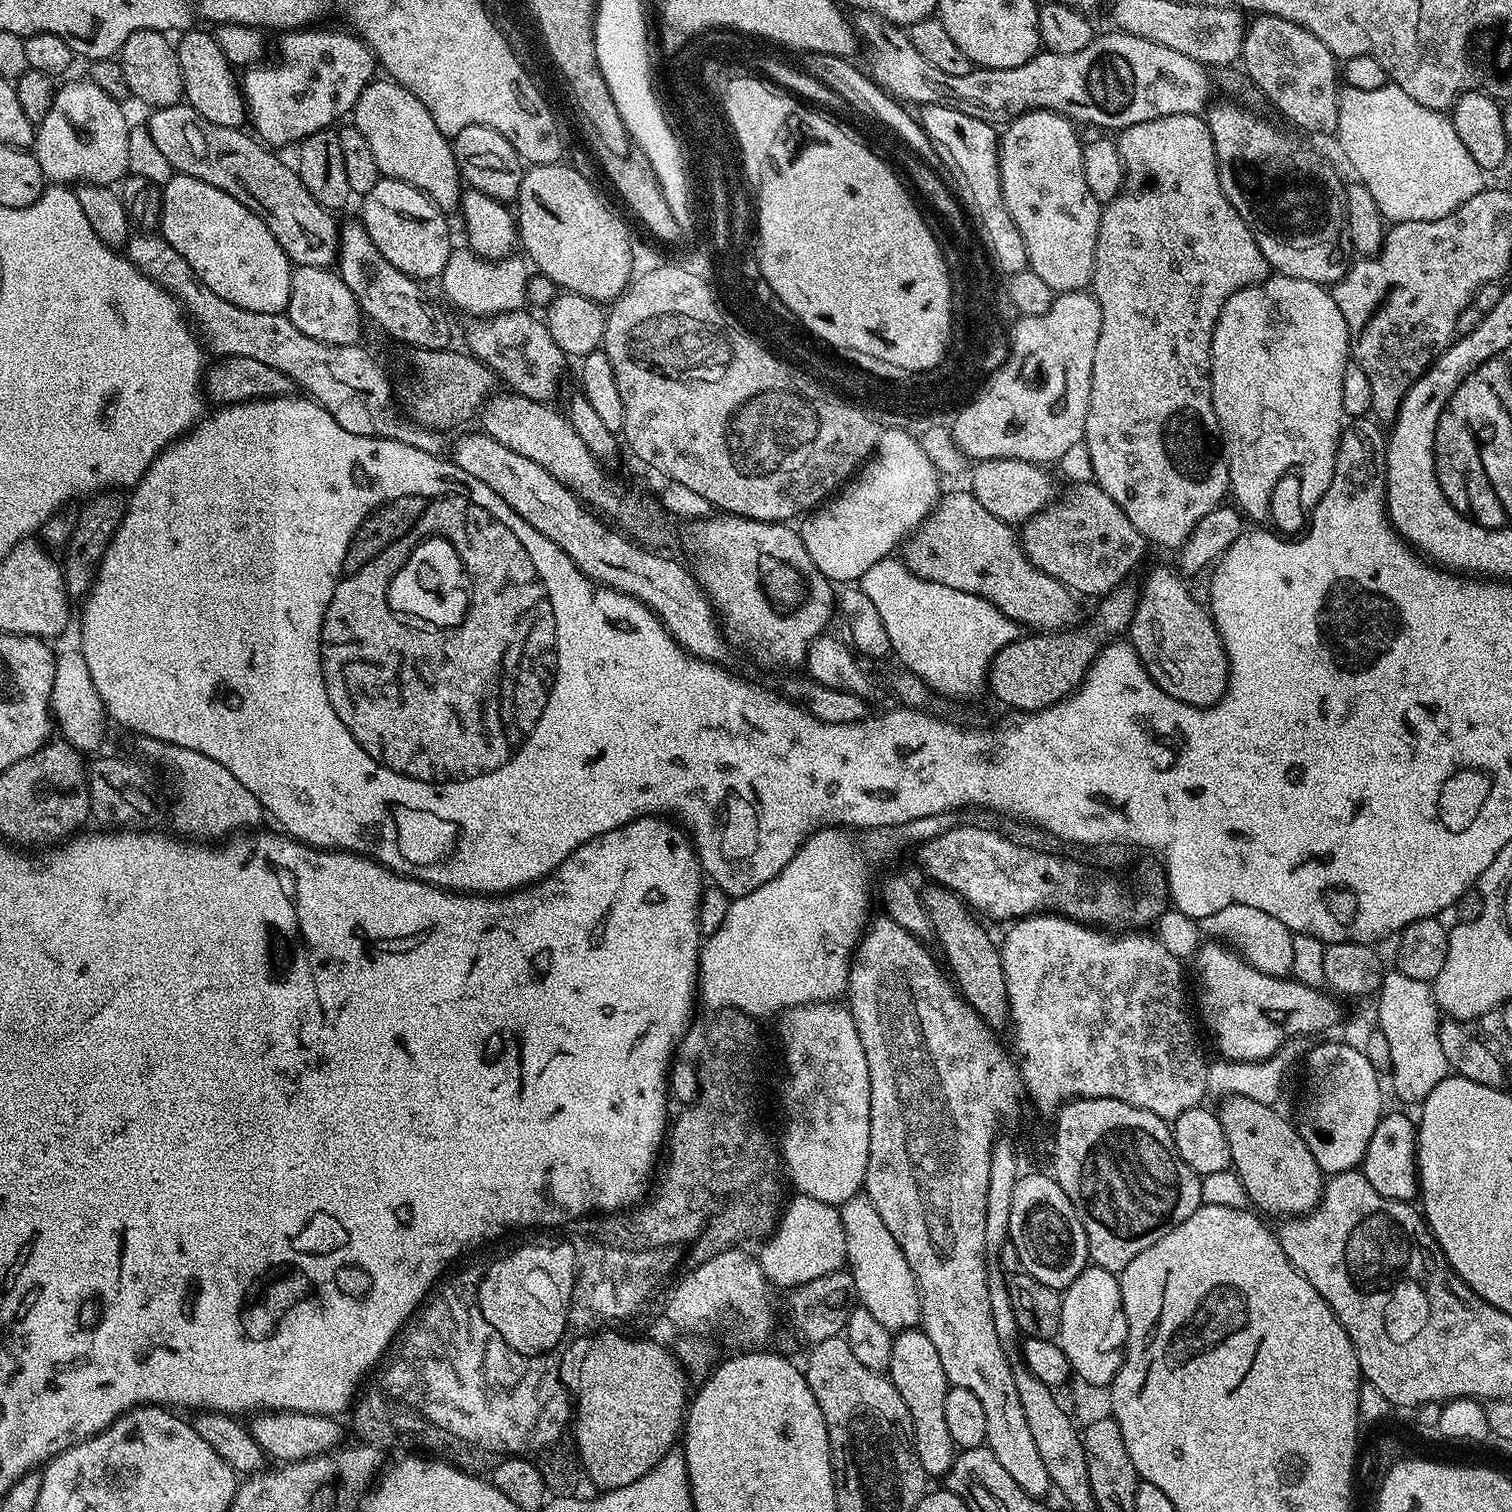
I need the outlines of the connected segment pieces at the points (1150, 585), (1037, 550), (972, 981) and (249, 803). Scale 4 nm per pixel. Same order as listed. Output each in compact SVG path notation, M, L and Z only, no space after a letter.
M1168 568L1149 570L1148 577L1139 589L1139 600L1126 636L1136 652L1139 663L1144 665L1147 675L1156 681L1156 685L1163 692L1195 708L1213 708L1228 693L1230 652L1212 620L1211 611L1203 603L1200 605L1188 593L1187 586L1183 584L1185 581L1175 571L1173 572Z
M1080 482L1069 488L1064 500L1057 499L1045 505L1040 512L1023 522L1022 547L1028 561L1039 572L1050 574L1081 597L1101 598L1129 579L1127 576L1139 566L1140 559L1144 556L1146 541L1141 532L1134 530L1134 522L1122 514L1118 502L1114 502L1114 498L1110 498L1110 494L1106 494L1106 490L1099 488L1095 482Z
M935 882L929 883L927 886L929 888L925 887L923 889L922 897L926 914L930 916L930 922L932 923L932 934L935 943L940 943L945 956L948 958L949 965L947 964L947 967L960 994L970 1007L984 1019L984 1023L989 1028L1001 1030L1000 1028L1005 1027L1007 1029L1010 1024L1010 1017L1008 1015L1008 995L1006 994L1006 974L1002 970L1002 958L997 941L992 941L991 934L975 920L977 917L974 915L973 909L969 908L956 893Z
M141 739L140 752L145 761L153 760L160 768L168 771L172 784L176 787L176 801L172 804L173 833L193 842L220 842L233 834L245 830L256 830L266 820L266 813L258 798L214 758L198 754L198 750L186 750L184 746L174 746L161 740Z

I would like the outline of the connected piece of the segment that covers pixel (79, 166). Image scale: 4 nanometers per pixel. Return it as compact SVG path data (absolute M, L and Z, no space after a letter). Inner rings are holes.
M91 78L61 83L46 118L42 118L34 132L34 155L38 166L42 166L45 181L56 186L72 186L77 182L112 186L123 181L130 172L130 122L120 108L123 108L121 101L110 98L110 94L106 94L106 90Z

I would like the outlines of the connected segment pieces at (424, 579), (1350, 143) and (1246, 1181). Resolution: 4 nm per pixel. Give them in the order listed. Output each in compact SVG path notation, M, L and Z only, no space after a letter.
M431 536L423 540L411 554L408 561L400 567L394 581L394 608L401 617L411 618L424 626L432 628L456 628L464 620L470 603L469 597L460 593L460 580L462 584L462 565L454 546L446 542L443 536Z
M1394 83L1378 90L1345 87L1340 92L1335 135L1340 136L1340 148L1356 171L1355 179L1374 194L1385 221L1401 224L1446 218L1486 186L1485 169L1474 162L1451 119L1414 102Z
M1225 1096L1221 1104L1224 1105L1218 1108L1218 1115L1222 1130L1226 1130L1226 1142L1230 1142L1232 1168L1239 1176L1249 1201L1253 1205L1256 1203L1255 1207L1261 1213L1269 1212L1272 1216L1280 1216L1279 1218L1302 1216L1305 1212L1314 1211L1324 1192L1326 1176L1320 1171L1318 1162L1314 1162L1310 1146L1306 1146L1306 1142L1300 1137L1299 1127L1295 1123L1291 1124L1282 1113L1275 1112L1277 1109L1273 1105L1254 1102L1254 1098Z

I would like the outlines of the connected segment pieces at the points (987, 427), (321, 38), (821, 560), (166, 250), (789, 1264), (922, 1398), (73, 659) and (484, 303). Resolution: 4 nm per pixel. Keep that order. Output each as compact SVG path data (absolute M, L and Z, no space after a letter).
M1091 291L1061 292L1053 299L1050 310L1046 310L1046 314L1020 316L1017 321L1017 324L1012 328L1012 332L1010 328L1010 347L1007 349L1007 360L984 380L982 384L983 391L975 398L969 399L961 407L965 408L957 414L956 421L952 420L950 425L956 444L972 462L986 459L1020 459L1028 460L1032 464L1048 466L1051 460L1052 463L1059 462L1066 450L1069 450L1075 444L1081 443L1084 439L1086 410L1090 406L1090 378L1094 370L1094 346L1098 346L1098 334L1102 330L1102 310Z
M320 26L285 31L280 40L280 56L284 60L276 60L273 64L261 62L243 73L242 91L247 119L250 124L252 120L256 127L255 135L273 149L280 150L283 144L299 145L308 135L331 129L336 124L335 120L355 109L362 90L377 75L378 61L359 36L348 30L335 32L332 28L316 27Z
M885 427L876 443L876 451L859 469L858 475L849 479L823 507L803 517L804 525L799 525L798 531L806 546L806 554L810 554L810 558L814 558L814 566L818 566L818 570L822 570L822 574L833 581L859 581L860 577L866 574L866 570L874 566L874 562L889 559L895 553L892 551L895 548L897 551L919 528L920 523L928 517L928 513L940 499L942 495L940 486L942 486L940 474L928 461L919 439L913 434L911 436L904 428Z
M159 234L129 235L126 255L138 271L146 274L155 284L161 284L170 295L180 301L209 353L214 352L214 356L218 358L241 356L266 362L266 366L282 370L282 374L286 374L293 385L302 389L326 411L334 410L334 402L330 400L330 376L334 374L334 364L366 360L369 349L360 344L334 346L318 342L314 338L306 338L306 334L302 334L302 330L298 330L298 326L294 326L294 322L290 322L287 315L242 310L242 306L234 306L234 302L218 298L218 294L214 294L214 290L203 284L198 274L194 274L194 270L190 270L190 262L186 262L186 258L182 258L182 254L178 254L178 250L174 250L174 246L170 246L170 242L166 242Z
M796 1194L793 1197L779 1213L776 1233L765 1242L764 1249L758 1252L764 1277L777 1289L783 1290L791 1290L814 1278L822 1278L822 1274L839 1272L845 1267L847 1258L846 1236L843 1234L839 1207L818 1202L809 1196Z
M916 1326L897 1331L892 1338L890 1366L886 1375L910 1410L914 1450L918 1454L918 1462L922 1462L925 1477L947 1477L958 1449L954 1438L950 1438L950 1429L946 1427L946 1394L950 1385L946 1370L942 1370L938 1350L934 1350L934 1342L930 1342L928 1335Z
M72 648L56 656L54 686L51 690L53 719L63 739L81 752L96 749L106 734L108 715L101 695L94 687L94 680L86 665L85 656Z
M468 246L453 247L444 273L438 277L438 284L444 287L445 298L454 307L469 312L467 315L472 318L497 316L523 309L528 294L530 268L525 257L520 256L511 254L501 260L487 260L477 256Z

